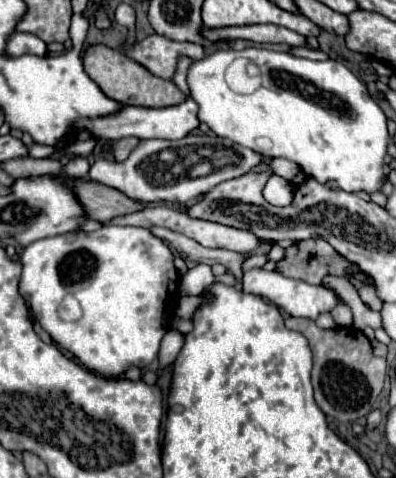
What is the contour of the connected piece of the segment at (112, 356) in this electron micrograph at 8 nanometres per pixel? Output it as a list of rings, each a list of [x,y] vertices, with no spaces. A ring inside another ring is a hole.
[[[102,227],[92,233],[64,233],[30,243],[22,257],[20,293],[34,319],[50,333],[56,345],[70,351],[92,373],[118,377],[126,367],[146,367],[158,355],[160,341],[170,327],[174,301],[178,299],[178,271],[168,245],[144,227]],[[66,297],[74,297],[78,313],[60,307]]]

